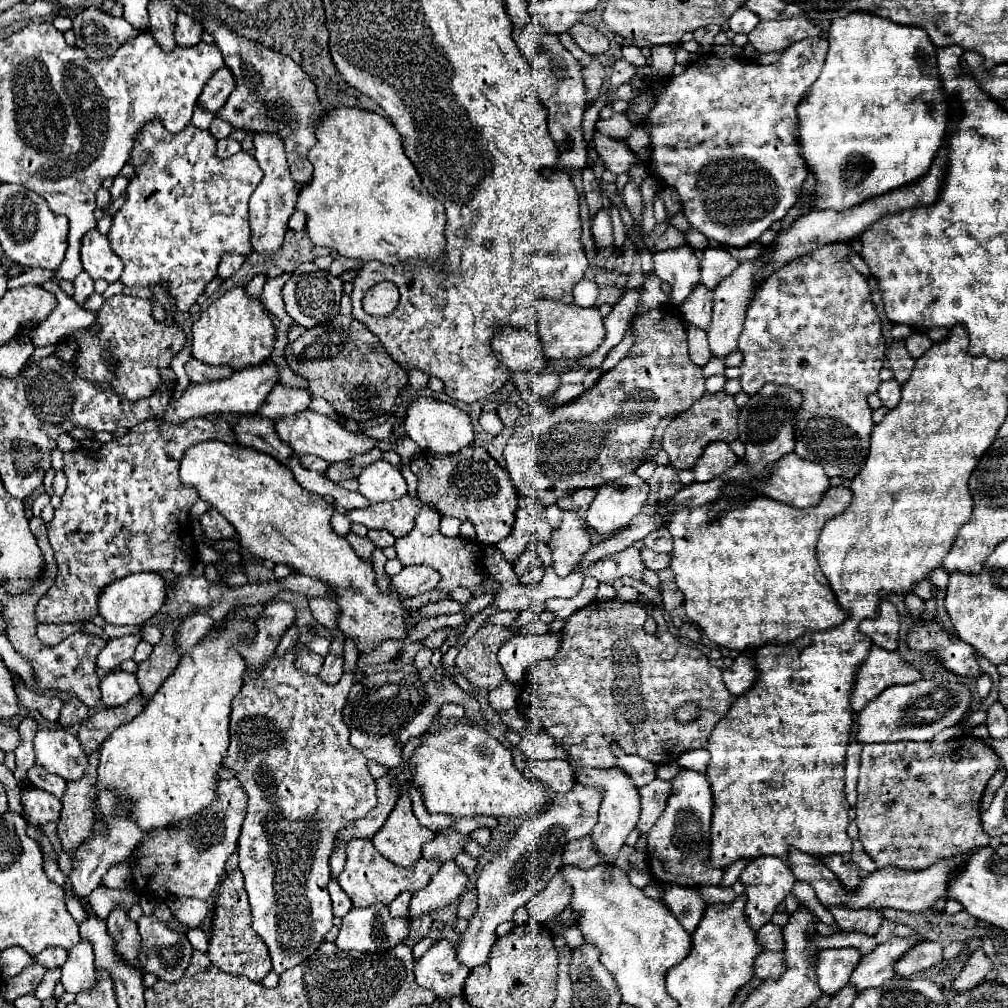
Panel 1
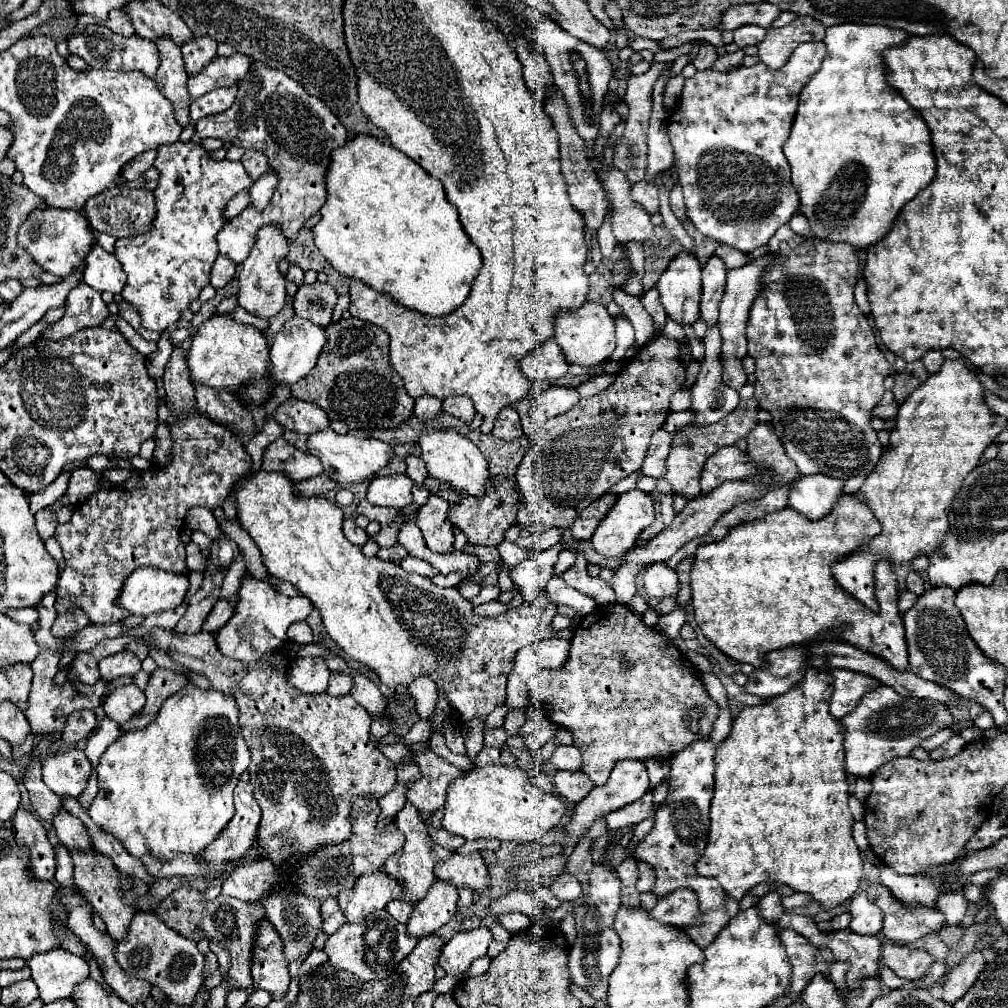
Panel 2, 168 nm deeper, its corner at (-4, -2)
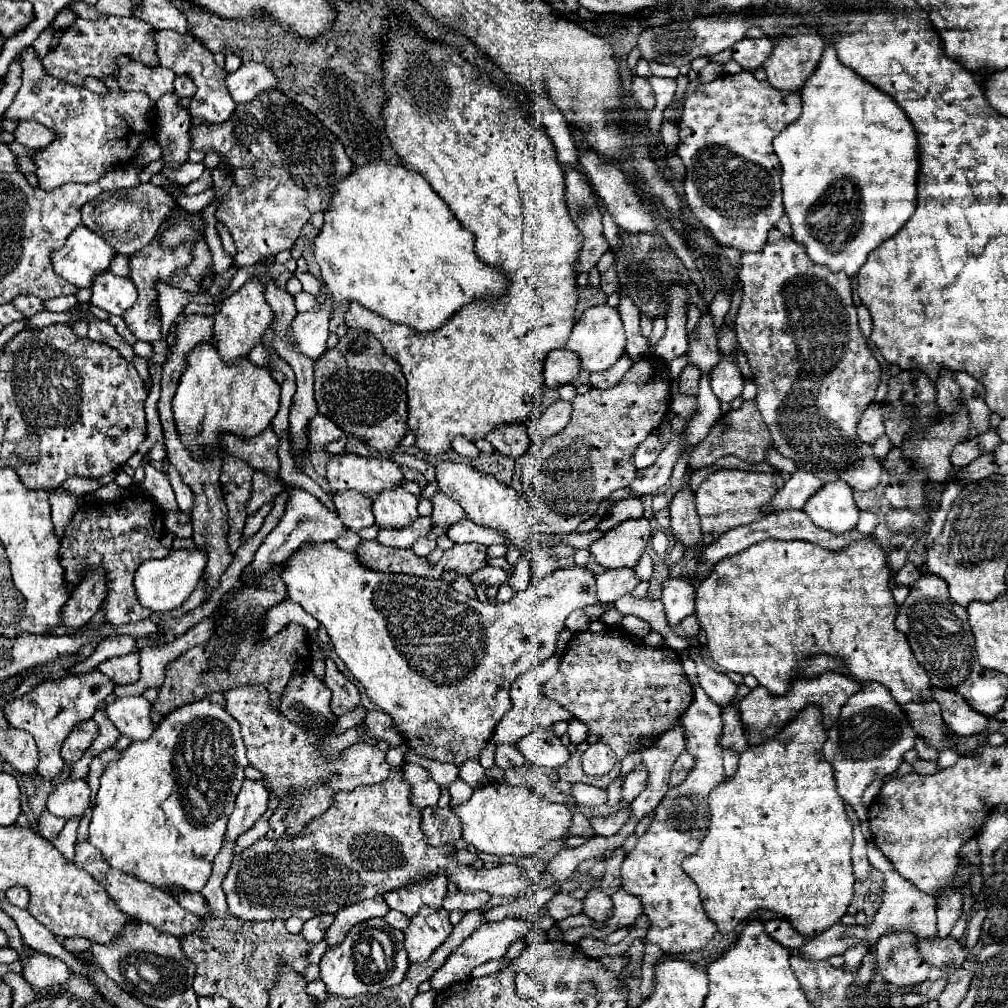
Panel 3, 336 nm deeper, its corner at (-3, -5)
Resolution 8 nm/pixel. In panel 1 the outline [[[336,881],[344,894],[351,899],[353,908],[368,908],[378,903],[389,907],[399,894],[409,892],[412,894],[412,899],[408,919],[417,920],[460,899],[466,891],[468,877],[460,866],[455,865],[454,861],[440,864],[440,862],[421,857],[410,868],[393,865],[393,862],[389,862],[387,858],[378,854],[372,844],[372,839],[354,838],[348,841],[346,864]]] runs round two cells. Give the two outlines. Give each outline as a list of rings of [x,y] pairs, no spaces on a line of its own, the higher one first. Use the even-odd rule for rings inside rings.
[[[354,838],[348,841],[346,847],[346,864],[343,872],[336,878],[344,894],[351,899],[353,908],[368,908],[373,904],[389,904],[403,892],[414,894],[426,888],[434,874],[440,868],[440,862],[426,860],[421,857],[410,868],[393,865],[387,858],[378,854],[372,839]]]
[[[454,861],[440,864],[426,888],[412,895],[408,919],[417,920],[460,899],[466,891],[468,877]]]

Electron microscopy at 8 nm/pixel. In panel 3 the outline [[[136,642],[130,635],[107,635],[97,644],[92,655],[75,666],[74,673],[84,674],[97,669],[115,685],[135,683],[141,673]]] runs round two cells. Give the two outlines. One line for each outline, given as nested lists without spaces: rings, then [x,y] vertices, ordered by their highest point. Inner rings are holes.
[[[111,634],[103,637],[100,644],[97,644],[95,651],[83,663],[79,663],[74,668],[75,674],[84,674],[95,670],[97,665],[114,657],[127,655],[127,653],[137,652],[137,640],[130,635]]]
[[[139,652],[127,653],[108,659],[97,665],[97,671],[104,673],[115,685],[129,685],[140,677]]]

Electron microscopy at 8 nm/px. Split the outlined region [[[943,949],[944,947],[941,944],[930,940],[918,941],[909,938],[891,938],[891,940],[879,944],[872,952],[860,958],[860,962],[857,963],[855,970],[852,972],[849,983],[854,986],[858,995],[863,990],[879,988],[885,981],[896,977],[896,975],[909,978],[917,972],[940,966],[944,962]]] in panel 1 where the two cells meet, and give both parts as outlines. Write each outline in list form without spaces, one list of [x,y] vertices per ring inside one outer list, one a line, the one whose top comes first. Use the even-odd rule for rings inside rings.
[[[895,937],[862,956],[849,979],[857,995],[869,988],[879,988],[885,981],[896,977],[894,965],[917,944],[918,940]]]
[[[918,941],[916,946],[912,946],[912,949],[897,961],[894,972],[899,977],[909,978],[917,972],[940,966],[944,962],[943,949],[944,947],[938,942]]]

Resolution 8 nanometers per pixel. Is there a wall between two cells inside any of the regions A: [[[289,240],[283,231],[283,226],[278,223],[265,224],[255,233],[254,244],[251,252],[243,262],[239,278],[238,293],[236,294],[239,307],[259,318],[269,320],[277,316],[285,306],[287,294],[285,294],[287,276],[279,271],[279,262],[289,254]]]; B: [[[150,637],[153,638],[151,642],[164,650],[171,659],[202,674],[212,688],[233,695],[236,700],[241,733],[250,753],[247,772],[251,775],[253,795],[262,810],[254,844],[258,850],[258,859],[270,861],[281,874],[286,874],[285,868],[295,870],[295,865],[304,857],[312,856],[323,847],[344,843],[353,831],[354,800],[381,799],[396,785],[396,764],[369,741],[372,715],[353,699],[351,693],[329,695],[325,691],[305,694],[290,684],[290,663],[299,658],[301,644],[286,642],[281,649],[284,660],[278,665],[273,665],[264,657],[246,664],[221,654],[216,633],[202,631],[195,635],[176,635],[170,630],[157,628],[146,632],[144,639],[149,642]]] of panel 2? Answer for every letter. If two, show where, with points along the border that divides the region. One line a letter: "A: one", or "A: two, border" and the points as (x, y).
A: one
B: one

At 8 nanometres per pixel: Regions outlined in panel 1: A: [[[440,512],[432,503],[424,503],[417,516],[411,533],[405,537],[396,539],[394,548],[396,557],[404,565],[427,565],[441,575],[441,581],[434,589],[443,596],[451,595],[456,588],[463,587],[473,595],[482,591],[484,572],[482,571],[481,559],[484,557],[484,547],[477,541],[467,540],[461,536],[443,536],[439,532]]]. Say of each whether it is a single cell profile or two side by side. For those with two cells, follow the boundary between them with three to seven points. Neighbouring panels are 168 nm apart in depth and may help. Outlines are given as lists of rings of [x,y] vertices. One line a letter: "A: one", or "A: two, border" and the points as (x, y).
A: one

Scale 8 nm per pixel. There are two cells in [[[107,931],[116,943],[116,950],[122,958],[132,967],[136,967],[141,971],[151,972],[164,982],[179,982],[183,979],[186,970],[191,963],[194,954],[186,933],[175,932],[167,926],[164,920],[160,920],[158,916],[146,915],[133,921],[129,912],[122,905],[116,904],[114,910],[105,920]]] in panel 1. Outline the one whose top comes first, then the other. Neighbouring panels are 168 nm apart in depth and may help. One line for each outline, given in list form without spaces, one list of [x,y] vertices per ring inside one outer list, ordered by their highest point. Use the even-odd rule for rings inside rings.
[[[116,904],[105,920],[107,931],[116,943],[116,950],[132,967],[136,967],[140,950],[141,937],[138,923],[131,919],[129,912],[122,905]]]
[[[143,913],[137,923],[141,944],[136,968],[143,972],[151,972],[159,980],[164,980],[164,982],[179,982],[179,980],[183,979],[183,975],[185,975],[194,954],[194,948],[187,939],[186,933],[175,932],[167,926],[164,920],[160,920],[155,915]]]

